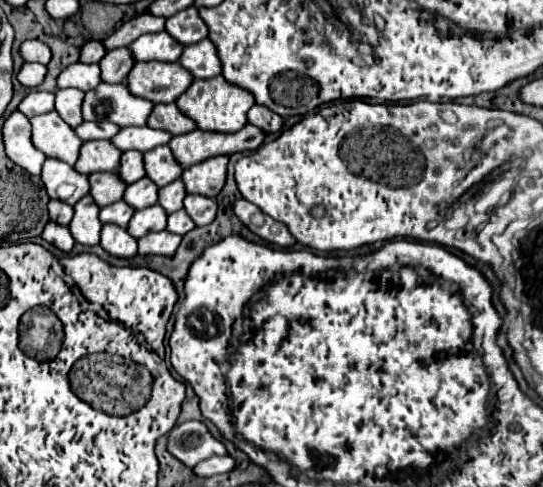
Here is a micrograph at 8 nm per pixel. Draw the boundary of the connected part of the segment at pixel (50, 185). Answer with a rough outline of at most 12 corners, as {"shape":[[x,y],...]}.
{"shape":[[46,159],[42,167],[50,199],[62,183],[76,187],[68,205],[78,201],[90,189],[86,175],[58,159]]}

